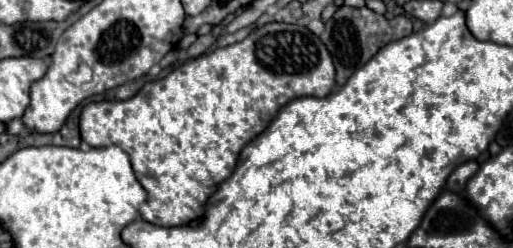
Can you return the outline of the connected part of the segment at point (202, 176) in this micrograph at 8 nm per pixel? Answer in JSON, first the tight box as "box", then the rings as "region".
{"box":[79,23,335,227],"region":[[[267,23],[239,43],[205,53],[173,69],[167,77],[145,83],[127,101],[85,105],[79,115],[79,133],[91,147],[119,145],[129,155],[135,177],[147,191],[147,199],[139,209],[141,217],[153,225],[175,227],[199,221],[207,197],[233,173],[241,149],[269,125],[283,105],[297,97],[325,97],[333,85],[335,67],[317,35],[301,25]]]}

